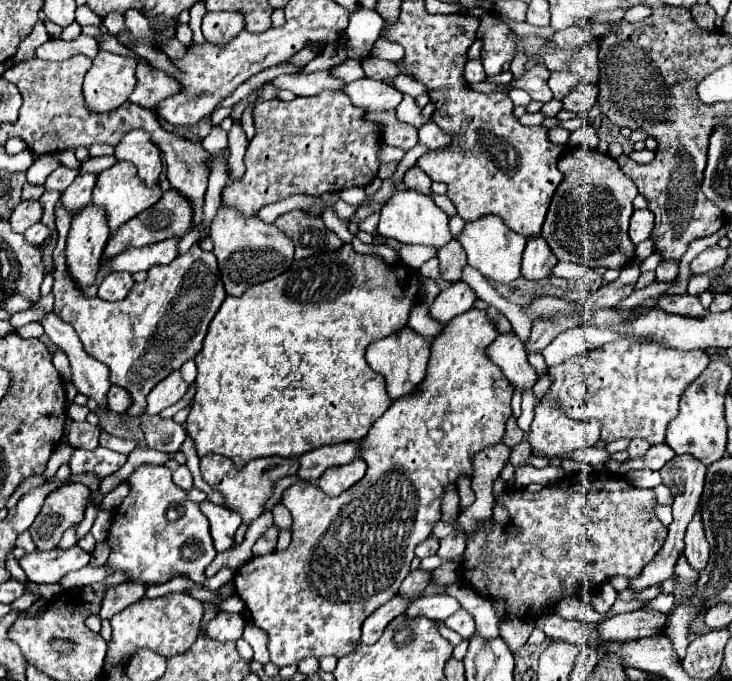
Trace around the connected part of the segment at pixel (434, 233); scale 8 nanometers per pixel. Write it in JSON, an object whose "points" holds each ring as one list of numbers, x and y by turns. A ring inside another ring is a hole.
{"points":[[414,190,396,192,392,196,392,200,380,212,380,222,376,232,378,236,394,238,400,244,424,244,436,250,452,240,452,234,448,230,448,216,432,202,432,198,428,198,426,194,418,194]]}

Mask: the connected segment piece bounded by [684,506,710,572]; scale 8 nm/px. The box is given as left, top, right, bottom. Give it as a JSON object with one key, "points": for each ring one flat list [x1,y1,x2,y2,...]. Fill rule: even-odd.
{"points":[[698,506,698,510,694,514,694,520,688,524,688,530,686,530,684,556,688,558,690,566,700,572,704,568,704,562,708,562,708,552,710,552,710,546,708,546,706,536,704,536,702,512,700,512,700,506]]}

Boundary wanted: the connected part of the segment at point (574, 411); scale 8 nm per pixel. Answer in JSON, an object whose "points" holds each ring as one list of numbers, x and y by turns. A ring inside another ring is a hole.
{"points":[[618,340,604,344,596,350,588,350,580,356,568,358,566,362,550,368,554,378,550,392,544,398,556,398,562,410,576,420,598,418,602,422,604,442,618,438,644,438,650,444,664,442,668,424,678,416,678,402,686,388,707,368,709,357,702,350,682,351,656,344,638,344,630,340]]}

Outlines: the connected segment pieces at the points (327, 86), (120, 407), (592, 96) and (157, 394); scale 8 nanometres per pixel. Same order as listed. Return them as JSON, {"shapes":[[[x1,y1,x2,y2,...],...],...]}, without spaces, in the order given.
{"shapes":[[[330,70,312,72,312,74,286,74,274,78,272,84,276,88,290,90,296,96,314,96,320,90,342,90,346,86,340,78,332,76]],[[112,386,108,390,108,394,106,394,106,406,108,406,108,410,122,414,130,404,132,404,132,400,128,398,128,392,120,390,118,386]],[[578,84,566,98,564,98,564,110,576,112,576,114,586,114,592,110,598,98,598,88,588,84]],[[172,370,148,396,146,414,160,414,164,408,176,404,188,390,188,384,184,382,180,370]]]}

